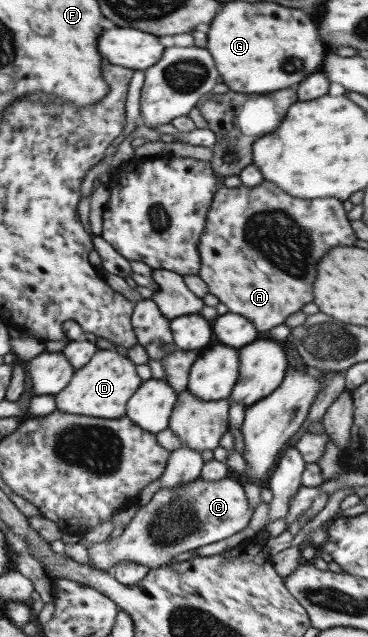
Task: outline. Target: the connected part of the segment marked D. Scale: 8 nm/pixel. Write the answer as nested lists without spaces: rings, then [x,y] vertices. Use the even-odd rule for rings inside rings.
[[[97,349],[85,367],[73,373],[67,387],[55,395],[55,407],[63,413],[117,419],[125,416],[127,400],[139,387],[140,382],[135,374],[135,364],[127,356],[111,350]]]

